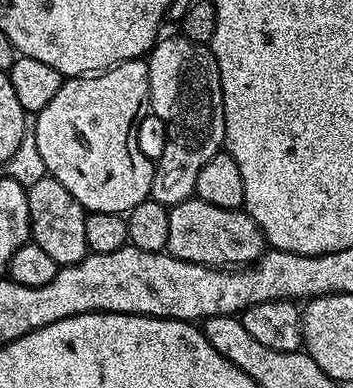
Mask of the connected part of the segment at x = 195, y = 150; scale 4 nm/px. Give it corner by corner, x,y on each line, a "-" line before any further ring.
182,34
160,39
149,53
147,69
151,87
150,111
167,127
163,153
154,165
150,199
168,206
180,204
194,193
197,174
224,147
225,118
221,78
215,55
205,44
195,44

